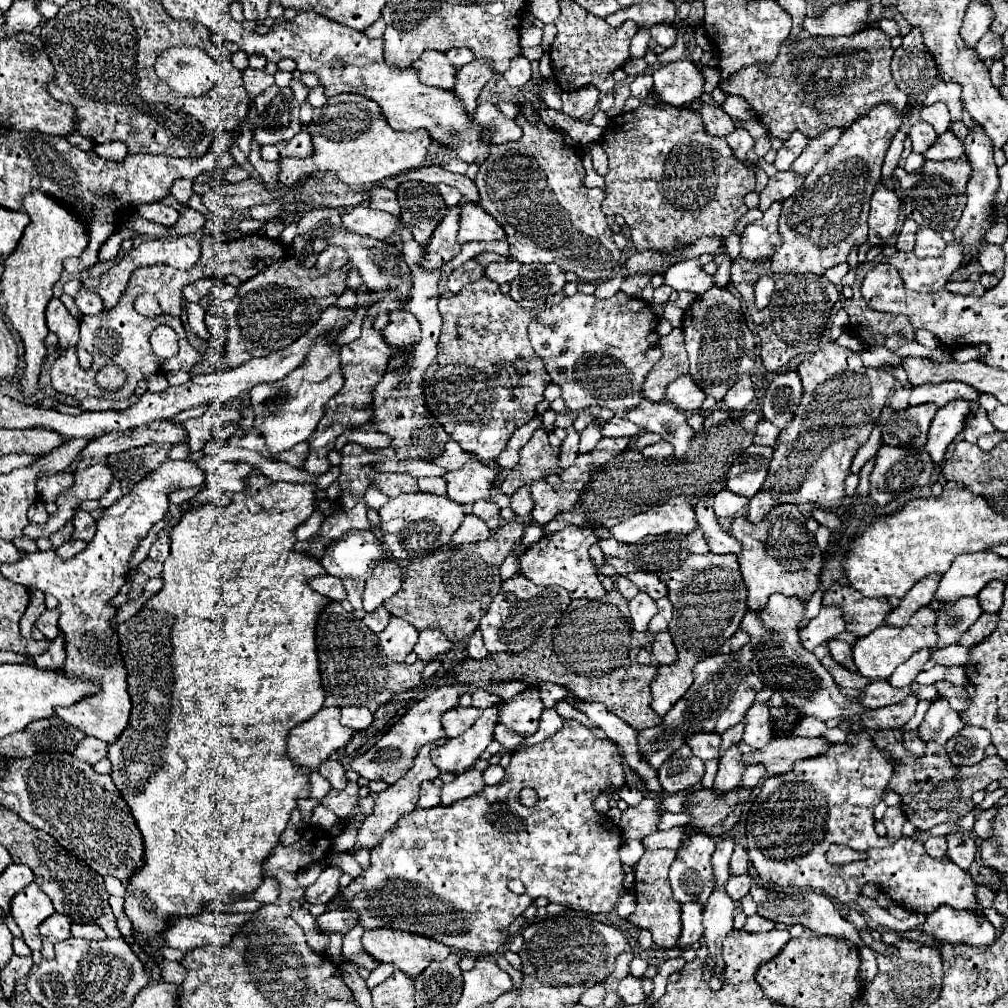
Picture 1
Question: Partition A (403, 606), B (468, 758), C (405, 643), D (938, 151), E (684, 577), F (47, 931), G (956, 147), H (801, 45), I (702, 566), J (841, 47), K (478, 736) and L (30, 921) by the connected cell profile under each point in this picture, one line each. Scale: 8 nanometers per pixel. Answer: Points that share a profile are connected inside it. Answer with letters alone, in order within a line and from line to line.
A
B K
C
D G
E I
F
H J
L

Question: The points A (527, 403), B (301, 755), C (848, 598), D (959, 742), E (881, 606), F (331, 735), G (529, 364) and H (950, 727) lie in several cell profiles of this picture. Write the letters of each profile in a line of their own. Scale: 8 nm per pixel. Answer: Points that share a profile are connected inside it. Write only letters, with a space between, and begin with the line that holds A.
A G
B F
C E
D
H

